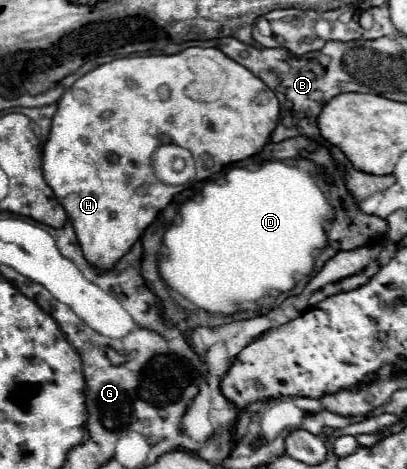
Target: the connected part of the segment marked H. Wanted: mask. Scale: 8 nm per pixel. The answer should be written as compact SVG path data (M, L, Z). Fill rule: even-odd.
M187 48L173 55L119 56L113 62L97 66L89 74L81 76L59 100L51 134L42 147L43 178L69 216L85 260L97 270L107 272L129 252L129 248L139 240L143 230L156 219L157 214L185 189L184 186L163 184L157 180L151 166L151 156L159 146L177 144L187 148L193 157L205 154L212 156L214 174L233 162L259 154L269 142L277 122L279 102L275 92L247 68L219 52L218 48ZM193 56L215 60L227 74L219 100L197 102L187 96L187 88L191 88L193 80L187 60Z

